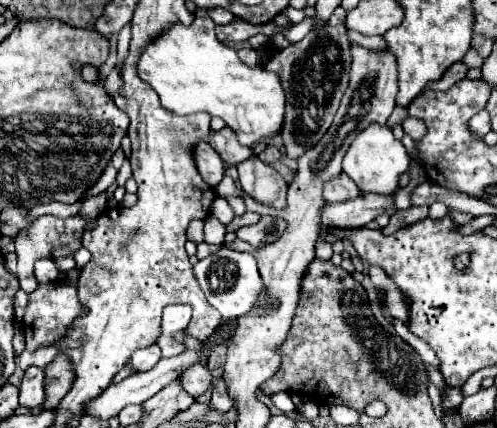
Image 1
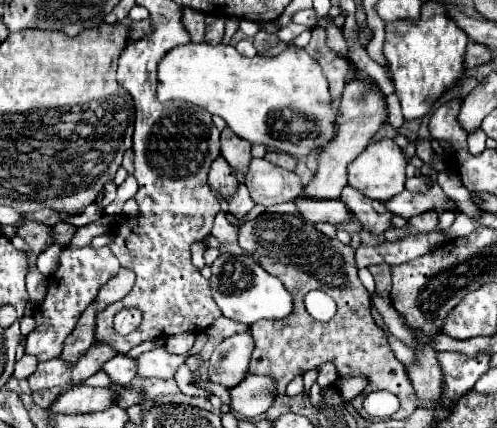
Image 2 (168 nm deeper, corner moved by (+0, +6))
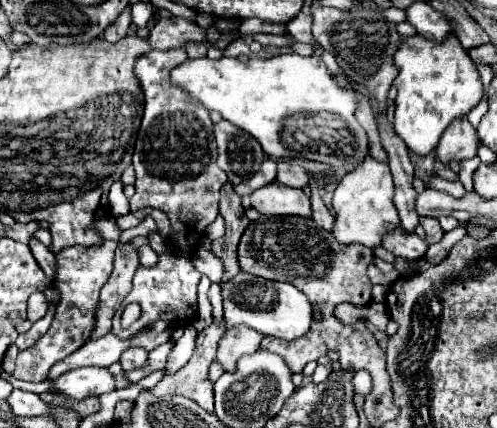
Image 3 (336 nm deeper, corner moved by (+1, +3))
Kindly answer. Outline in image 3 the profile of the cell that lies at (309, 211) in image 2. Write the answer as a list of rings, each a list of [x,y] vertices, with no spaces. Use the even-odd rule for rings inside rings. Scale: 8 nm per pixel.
[[[272,181],[250,195],[250,203],[262,215],[300,215],[310,217],[310,197],[302,189],[292,189]]]

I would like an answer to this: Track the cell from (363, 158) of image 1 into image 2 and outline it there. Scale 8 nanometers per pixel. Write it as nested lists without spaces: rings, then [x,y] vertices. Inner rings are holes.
[[[391,138],[375,140],[349,164],[349,184],[373,200],[385,202],[387,198],[399,194],[405,188],[407,164],[409,162],[403,148],[399,148]]]

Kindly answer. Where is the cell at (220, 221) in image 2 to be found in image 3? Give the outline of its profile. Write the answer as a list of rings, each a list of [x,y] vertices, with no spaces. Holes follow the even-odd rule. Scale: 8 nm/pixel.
[[[218,215],[216,219],[208,225],[205,236],[210,239],[210,241],[214,241],[225,234],[225,221],[221,215]]]

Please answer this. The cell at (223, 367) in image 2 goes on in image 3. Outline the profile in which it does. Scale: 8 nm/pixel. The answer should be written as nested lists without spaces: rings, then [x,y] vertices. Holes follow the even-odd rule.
[[[234,325],[220,339],[216,361],[222,363],[224,371],[234,371],[236,369],[236,361],[242,355],[254,353],[260,347],[262,337],[264,337],[262,333],[256,333],[254,329],[248,329],[246,325]]]

